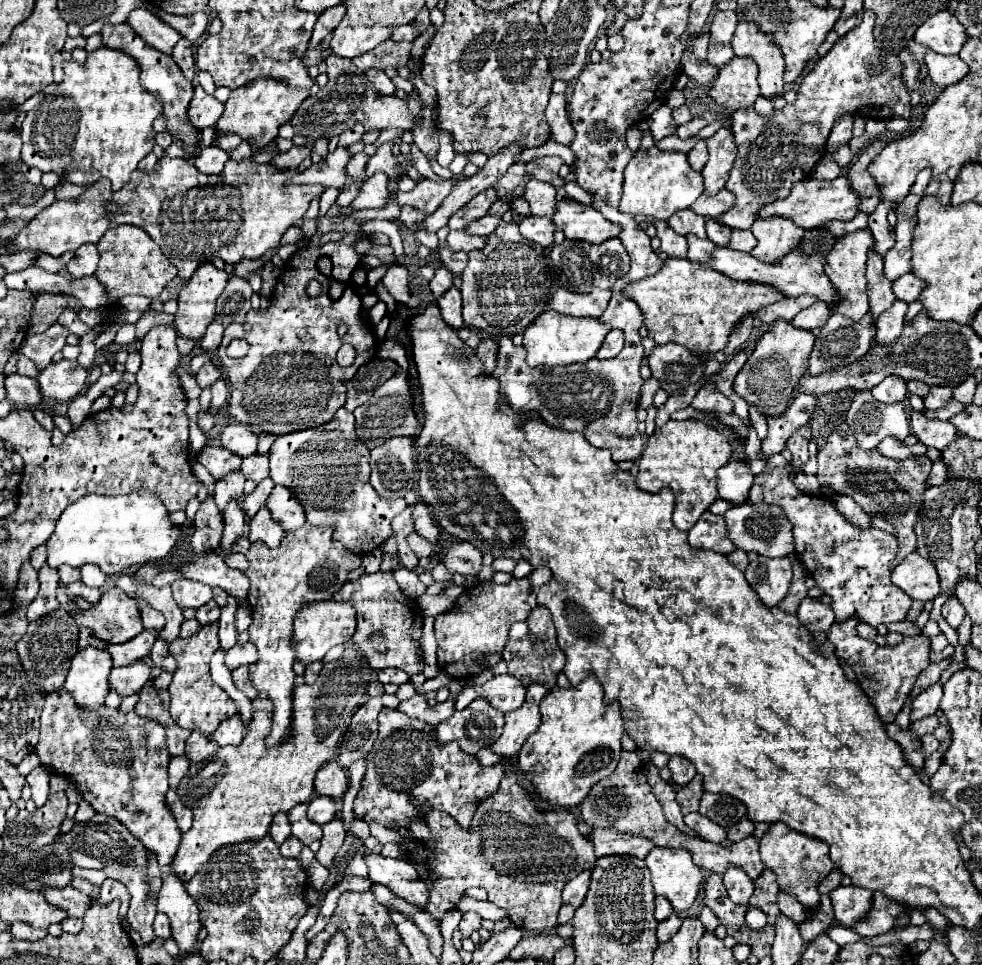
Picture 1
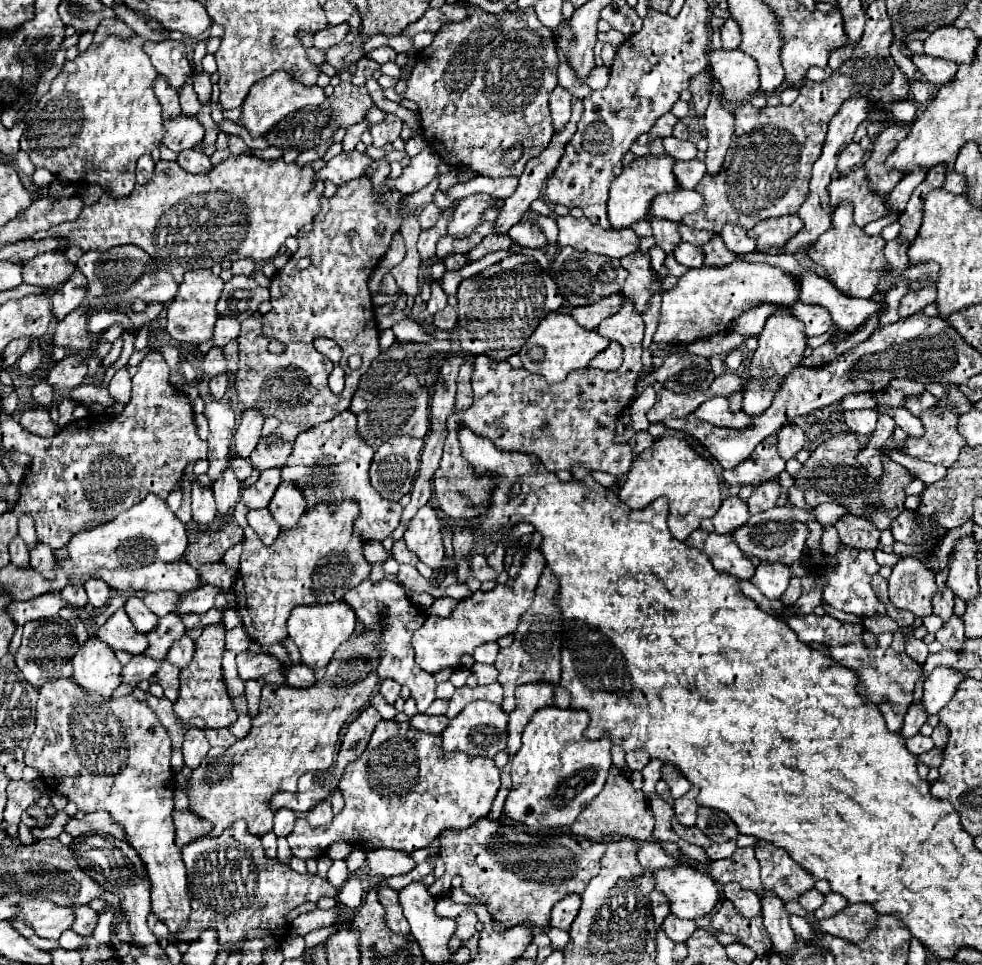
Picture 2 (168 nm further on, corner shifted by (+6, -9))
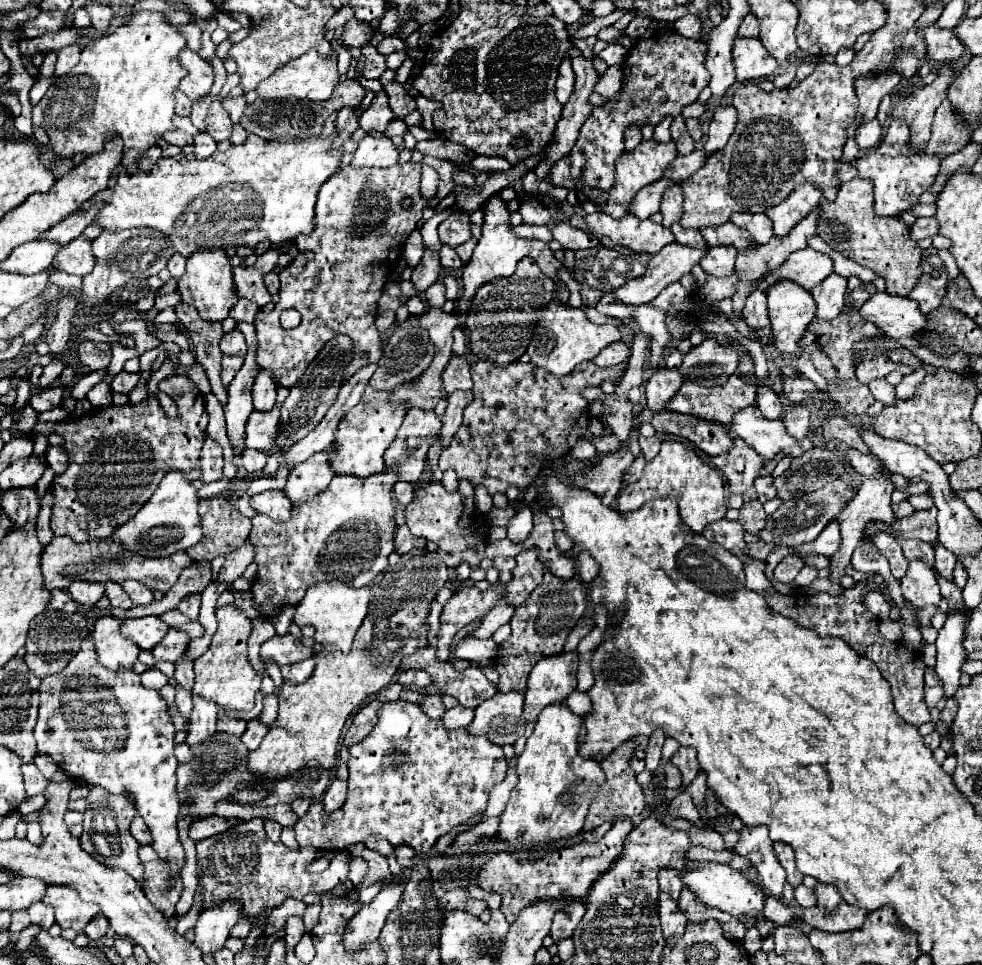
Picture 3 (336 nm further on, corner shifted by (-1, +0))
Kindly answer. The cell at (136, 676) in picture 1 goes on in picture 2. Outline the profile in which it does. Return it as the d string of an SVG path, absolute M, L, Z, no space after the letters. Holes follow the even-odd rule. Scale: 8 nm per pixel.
M138 655L138 657L134 657L128 665L124 665L122 679L124 679L126 683L136 685L138 681L150 679L152 675L156 675L160 663L162 663L162 661L158 661L158 659L146 659L144 655Z

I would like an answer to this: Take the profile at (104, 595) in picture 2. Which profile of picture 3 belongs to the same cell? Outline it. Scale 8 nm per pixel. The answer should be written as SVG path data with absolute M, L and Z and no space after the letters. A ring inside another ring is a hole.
M105 582L105 594L107 594L111 606L115 606L115 608L131 608L133 606L133 602L125 594L123 586L117 582Z

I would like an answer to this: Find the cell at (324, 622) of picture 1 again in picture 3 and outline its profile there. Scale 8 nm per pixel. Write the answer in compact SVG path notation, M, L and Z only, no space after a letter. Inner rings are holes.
M321 582L313 584L305 598L295 608L293 622L297 626L313 626L315 642L321 646L337 646L341 652L351 650L353 636L361 626L369 608L369 588L351 588L345 582Z

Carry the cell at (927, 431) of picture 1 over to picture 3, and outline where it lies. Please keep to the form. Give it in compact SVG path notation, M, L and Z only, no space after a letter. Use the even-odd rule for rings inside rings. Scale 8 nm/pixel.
M873 380L869 382L869 390L875 396L875 400L883 402L885 406L895 406L897 404L897 396L895 396L895 388L887 382L887 380Z

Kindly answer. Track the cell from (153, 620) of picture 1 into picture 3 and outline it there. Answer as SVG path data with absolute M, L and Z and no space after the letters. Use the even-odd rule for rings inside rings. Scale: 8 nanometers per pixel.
M129 580L129 582L123 582L123 588L129 594L129 598L133 600L133 604L151 604L155 600L153 592L147 586L141 586L141 582Z

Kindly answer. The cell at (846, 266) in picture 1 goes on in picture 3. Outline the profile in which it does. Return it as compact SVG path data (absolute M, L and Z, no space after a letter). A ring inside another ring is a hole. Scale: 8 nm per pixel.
M863 178L845 182L841 184L837 198L833 202L821 200L821 208L823 212L821 212L821 222L817 226L817 234L829 246L833 246L833 250L881 274L880 277L886 280L887 293L896 295L896 291L889 291L901 289L901 296L907 296L909 290L919 282L921 276L919 260L923 250L917 246L917 242L909 242L909 238L905 238L909 226L905 226L901 220L881 218L873 214L873 184L865 182Z

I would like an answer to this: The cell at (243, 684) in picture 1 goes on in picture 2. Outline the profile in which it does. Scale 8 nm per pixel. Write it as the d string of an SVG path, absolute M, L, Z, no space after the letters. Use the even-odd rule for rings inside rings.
M246 681L246 699L248 699L248 711L252 717L258 715L260 711L260 691L262 691L260 681Z

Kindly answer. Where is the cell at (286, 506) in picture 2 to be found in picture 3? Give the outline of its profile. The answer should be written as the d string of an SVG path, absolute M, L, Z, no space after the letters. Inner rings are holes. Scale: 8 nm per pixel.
M323 450L321 454L307 458L307 462L301 462L291 470L283 492L293 504L301 504L313 500L319 492L323 492L329 486L333 476L335 474L333 470L329 470L329 464L325 462L325 450Z

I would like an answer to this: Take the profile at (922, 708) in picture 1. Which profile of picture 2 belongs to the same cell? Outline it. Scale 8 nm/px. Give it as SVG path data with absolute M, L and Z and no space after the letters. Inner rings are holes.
M936 667L928 679L924 681L924 709L928 715L938 713L954 695L958 689L958 683L966 677L966 673L956 671L956 669L946 669L946 667Z

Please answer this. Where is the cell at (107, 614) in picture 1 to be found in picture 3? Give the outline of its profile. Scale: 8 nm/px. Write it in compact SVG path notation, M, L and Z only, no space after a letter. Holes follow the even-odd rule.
M143 616L143 618L131 618L121 624L123 638L133 640L139 648L151 650L157 642L163 640L167 634L167 626L157 616Z

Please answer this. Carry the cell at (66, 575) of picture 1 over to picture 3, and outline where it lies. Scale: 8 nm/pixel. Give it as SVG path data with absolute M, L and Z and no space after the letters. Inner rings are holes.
M73 582L69 586L71 598L83 606L93 606L103 596L103 592L105 592L103 584L97 582Z

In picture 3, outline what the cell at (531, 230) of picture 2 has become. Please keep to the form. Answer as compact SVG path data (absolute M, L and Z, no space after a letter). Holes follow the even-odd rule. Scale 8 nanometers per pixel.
M523 200L519 214L523 216L523 224L533 224L533 226L547 226L551 220L549 210L539 200Z

